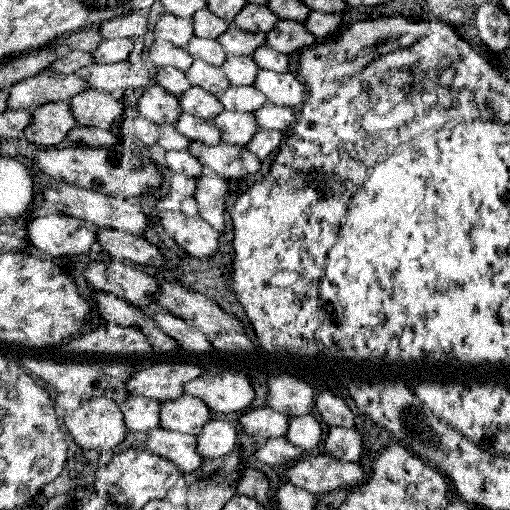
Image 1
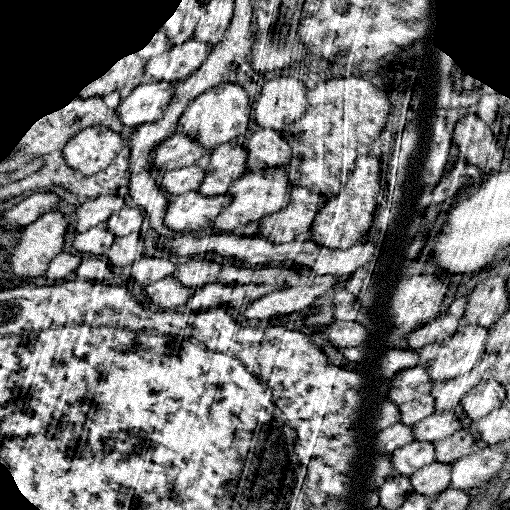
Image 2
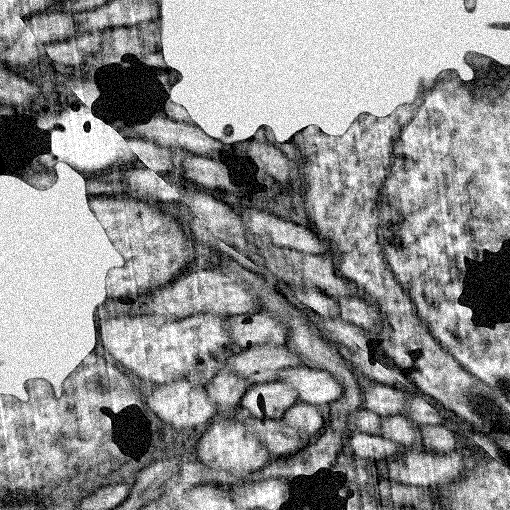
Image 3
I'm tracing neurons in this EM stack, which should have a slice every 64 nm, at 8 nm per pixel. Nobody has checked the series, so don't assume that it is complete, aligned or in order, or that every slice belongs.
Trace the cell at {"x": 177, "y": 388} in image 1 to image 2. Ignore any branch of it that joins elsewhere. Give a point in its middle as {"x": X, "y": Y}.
{"x": 258, "y": 193}

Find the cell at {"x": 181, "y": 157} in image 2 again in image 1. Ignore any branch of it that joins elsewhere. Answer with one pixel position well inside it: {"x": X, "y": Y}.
{"x": 181, "y": 449}

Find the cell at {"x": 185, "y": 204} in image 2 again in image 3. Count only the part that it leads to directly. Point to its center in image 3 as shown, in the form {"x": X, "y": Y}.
{"x": 314, "y": 387}

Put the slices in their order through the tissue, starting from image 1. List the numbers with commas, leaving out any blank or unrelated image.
1, 3, 2

